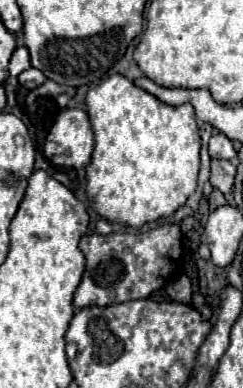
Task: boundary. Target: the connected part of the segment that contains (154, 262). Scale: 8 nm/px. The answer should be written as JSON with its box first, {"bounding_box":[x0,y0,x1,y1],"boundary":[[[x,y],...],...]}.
{"bounding_box":[73,224,183,306],"boundary":[[[163,224],[141,234],[85,234],[79,242],[79,248],[85,254],[87,264],[83,280],[73,296],[73,306],[109,306],[147,298],[151,296],[151,292],[163,288],[169,276],[173,276],[175,272],[175,262],[183,256],[183,232],[179,224]]]}

